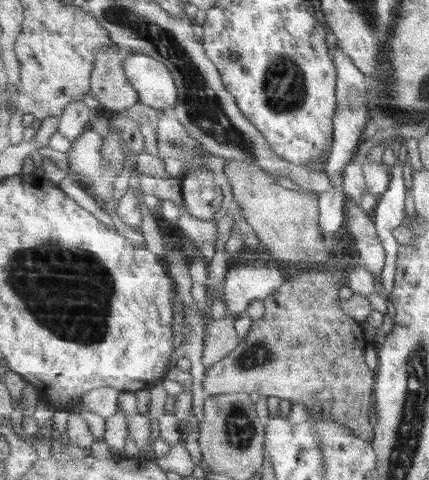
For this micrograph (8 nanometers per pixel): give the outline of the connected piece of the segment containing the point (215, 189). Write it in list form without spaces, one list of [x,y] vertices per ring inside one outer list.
[[[196,172],[185,176],[182,181],[185,206],[192,216],[203,221],[215,221],[216,213],[222,207],[224,194],[219,188],[219,179],[210,172]]]

